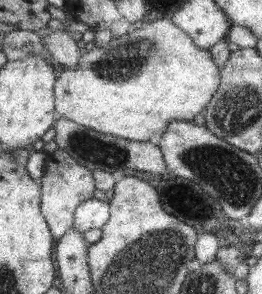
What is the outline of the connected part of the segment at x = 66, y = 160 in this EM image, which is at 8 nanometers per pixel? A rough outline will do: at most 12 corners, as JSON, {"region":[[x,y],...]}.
{"region":[[67,151],[45,159],[42,213],[63,239],[95,196],[93,173]]}

